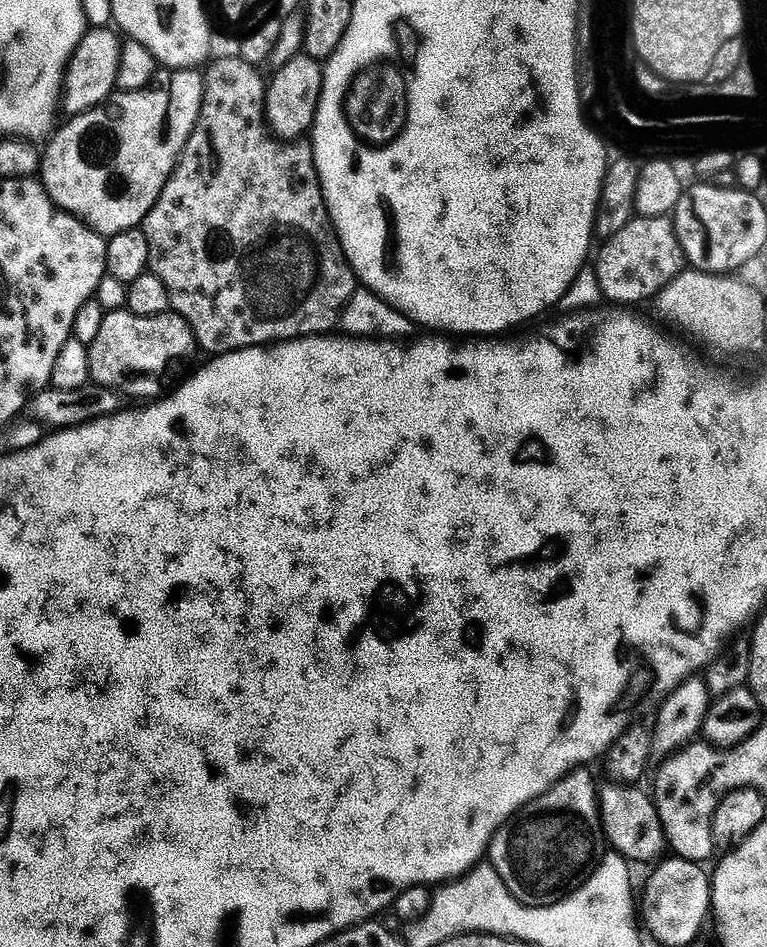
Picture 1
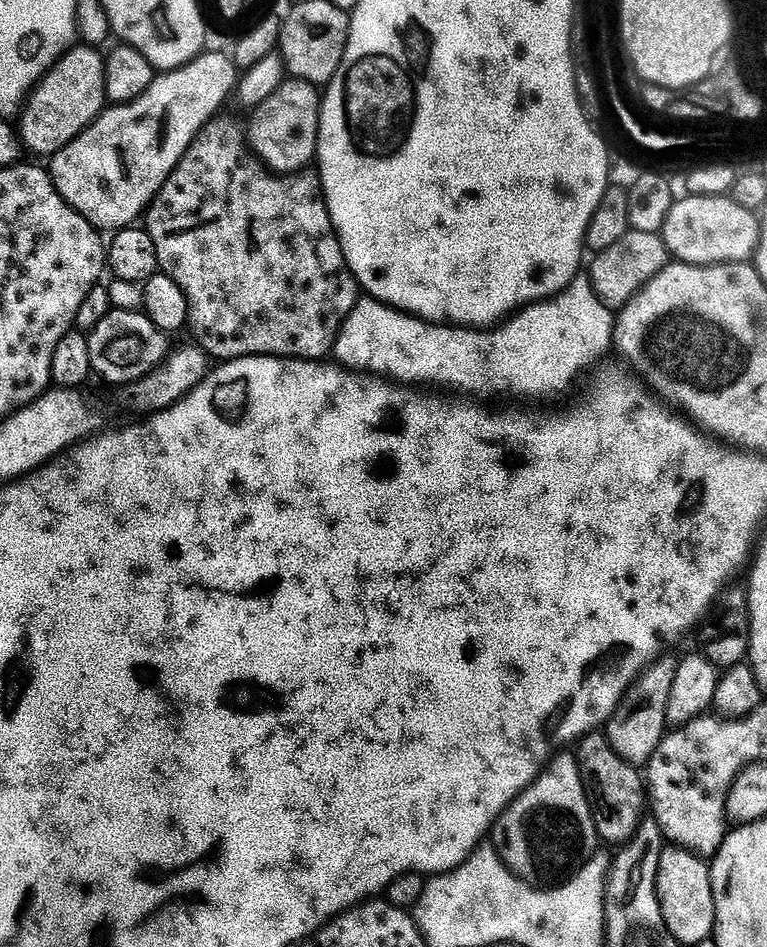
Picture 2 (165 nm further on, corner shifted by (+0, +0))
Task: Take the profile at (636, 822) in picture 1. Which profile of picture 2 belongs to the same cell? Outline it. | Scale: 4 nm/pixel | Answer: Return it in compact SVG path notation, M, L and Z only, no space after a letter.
M595 730L581 736L574 755L580 766L580 777L592 807L596 835L608 844L628 844L646 816L646 780L635 767L626 763L612 749L607 735Z

